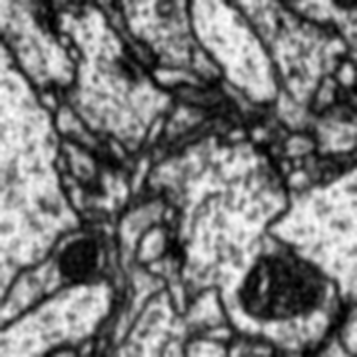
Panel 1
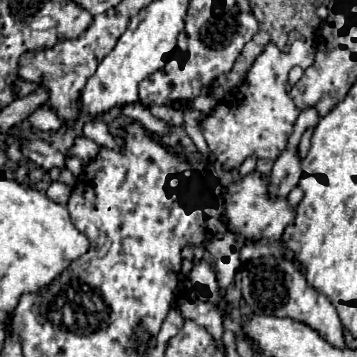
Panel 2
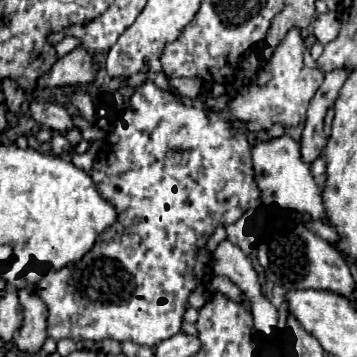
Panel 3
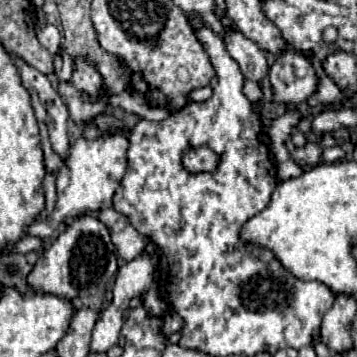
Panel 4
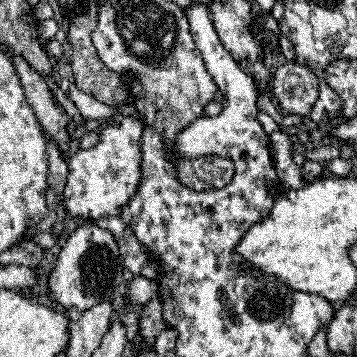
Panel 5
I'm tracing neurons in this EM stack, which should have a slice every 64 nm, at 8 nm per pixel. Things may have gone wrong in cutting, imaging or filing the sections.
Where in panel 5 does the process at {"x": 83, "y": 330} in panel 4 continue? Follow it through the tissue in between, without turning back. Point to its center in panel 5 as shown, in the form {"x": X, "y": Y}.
{"x": 85, "y": 336}

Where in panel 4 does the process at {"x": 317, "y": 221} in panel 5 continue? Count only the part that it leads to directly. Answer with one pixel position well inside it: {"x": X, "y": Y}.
{"x": 314, "y": 221}

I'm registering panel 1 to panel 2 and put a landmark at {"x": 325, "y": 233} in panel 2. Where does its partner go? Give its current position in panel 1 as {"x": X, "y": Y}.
{"x": 28, "y": 203}

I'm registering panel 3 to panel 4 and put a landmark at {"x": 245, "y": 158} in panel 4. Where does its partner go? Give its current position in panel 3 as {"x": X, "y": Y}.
{"x": 128, "y": 150}

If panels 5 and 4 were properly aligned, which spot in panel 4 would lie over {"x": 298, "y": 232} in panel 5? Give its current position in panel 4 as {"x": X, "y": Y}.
{"x": 293, "y": 220}

